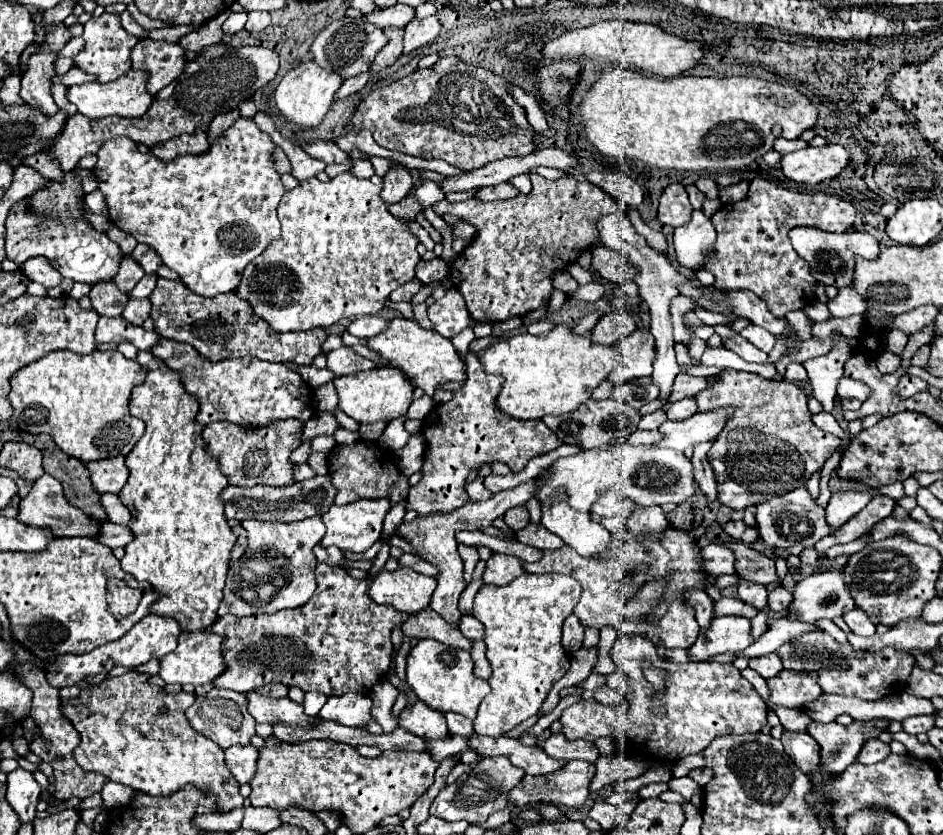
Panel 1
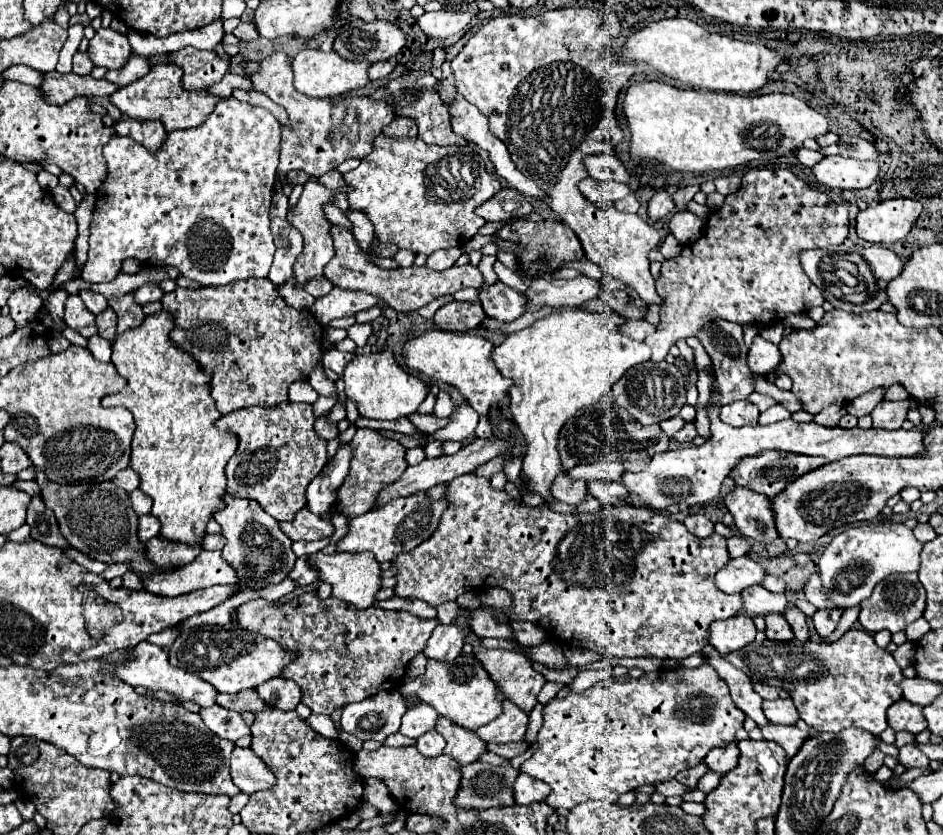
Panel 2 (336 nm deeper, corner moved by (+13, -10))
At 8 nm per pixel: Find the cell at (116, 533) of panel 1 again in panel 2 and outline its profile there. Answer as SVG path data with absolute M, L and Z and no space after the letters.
M145 515L139 519L139 537L143 539L143 543L157 537L159 529L161 529L161 523L157 519L151 519L151 515Z

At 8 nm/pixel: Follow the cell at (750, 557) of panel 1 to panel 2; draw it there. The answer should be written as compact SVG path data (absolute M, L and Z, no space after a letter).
M789 605L783 613L783 617L787 619L787 623L791 625L795 637L799 641L809 641L809 629L807 629L807 623L805 623L805 615L795 607L795 605Z

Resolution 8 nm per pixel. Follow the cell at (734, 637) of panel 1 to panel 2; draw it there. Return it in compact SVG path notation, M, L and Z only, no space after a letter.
M735 615L725 621L715 621L711 625L711 635L709 643L721 653L733 653L737 649L747 647L749 643L755 641L755 623L749 615Z

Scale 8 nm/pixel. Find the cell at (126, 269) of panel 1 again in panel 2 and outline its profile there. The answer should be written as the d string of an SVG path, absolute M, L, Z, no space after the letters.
M107 307L101 315L97 315L97 327L99 327L99 335L109 339L109 341L115 341L115 327L117 327L117 317L113 315L113 309Z

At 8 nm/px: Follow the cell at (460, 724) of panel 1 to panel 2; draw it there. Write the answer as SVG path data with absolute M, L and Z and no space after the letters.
M415 703L411 705L405 715L403 715L403 723L401 723L401 733L407 735L407 737L419 737L427 731L433 731L435 729L435 723L437 723L439 715L437 711L427 705L427 703Z

